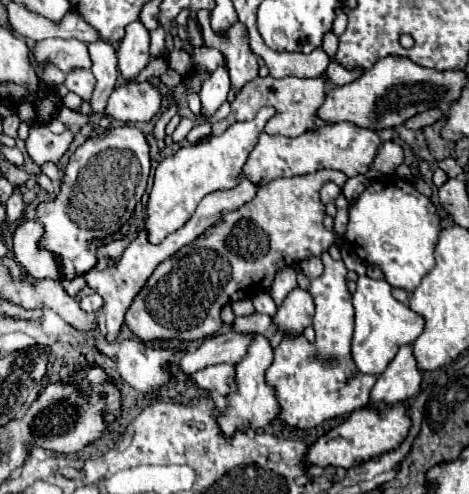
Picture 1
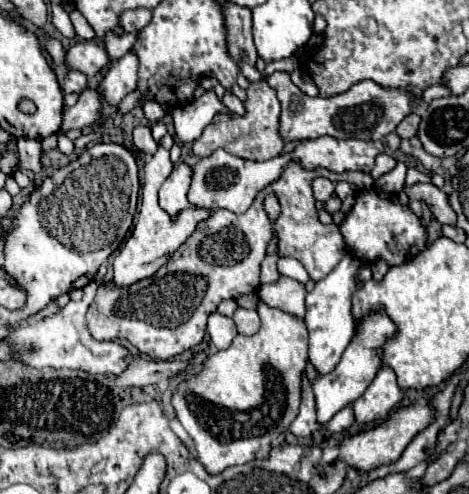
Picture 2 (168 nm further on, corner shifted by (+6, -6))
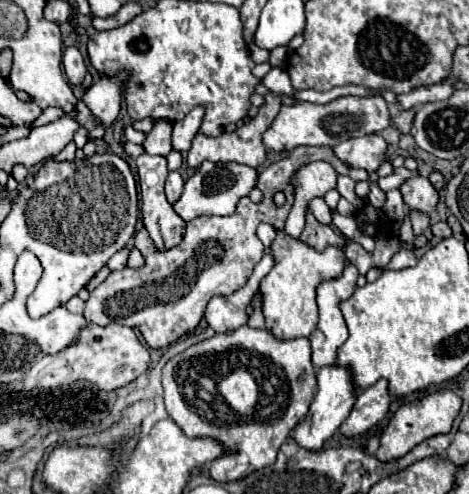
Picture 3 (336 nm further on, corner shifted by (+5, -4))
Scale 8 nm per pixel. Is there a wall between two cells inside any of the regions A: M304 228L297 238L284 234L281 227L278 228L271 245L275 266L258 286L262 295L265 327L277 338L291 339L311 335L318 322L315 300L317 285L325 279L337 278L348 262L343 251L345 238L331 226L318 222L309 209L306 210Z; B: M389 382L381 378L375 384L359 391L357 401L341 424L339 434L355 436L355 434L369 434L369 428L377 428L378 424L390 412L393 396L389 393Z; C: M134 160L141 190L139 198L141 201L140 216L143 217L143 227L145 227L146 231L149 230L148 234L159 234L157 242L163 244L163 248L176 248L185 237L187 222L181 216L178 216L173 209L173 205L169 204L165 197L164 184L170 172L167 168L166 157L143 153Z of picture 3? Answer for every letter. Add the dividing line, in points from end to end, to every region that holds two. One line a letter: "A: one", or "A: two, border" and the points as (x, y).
A: two, border (295, 238), (306, 243), (316, 251), (321, 251), (329, 245), (342, 249)
B: one
C: one

